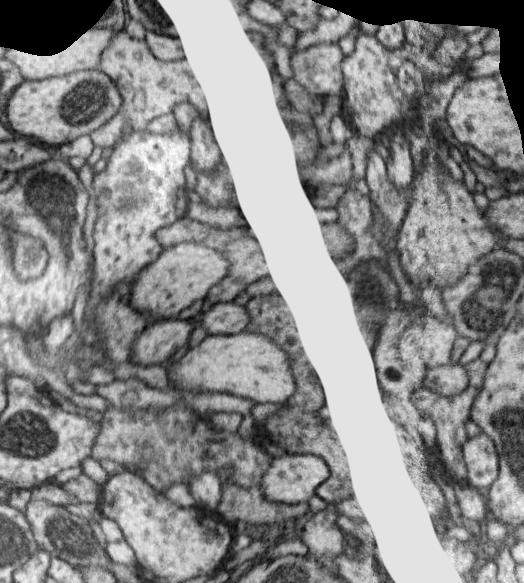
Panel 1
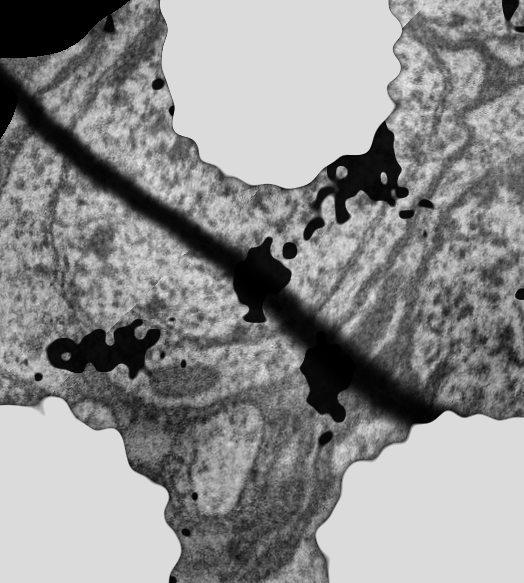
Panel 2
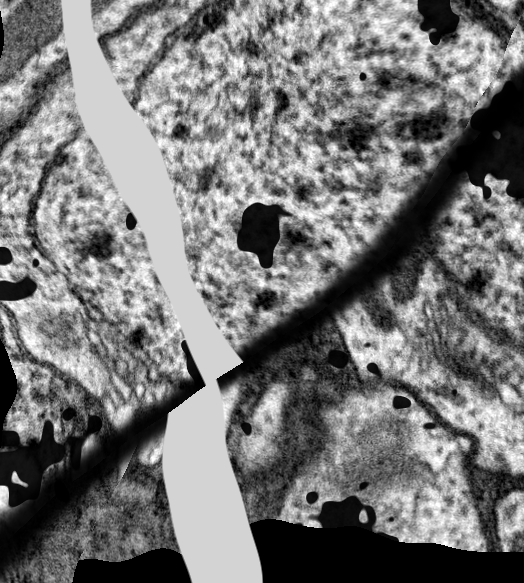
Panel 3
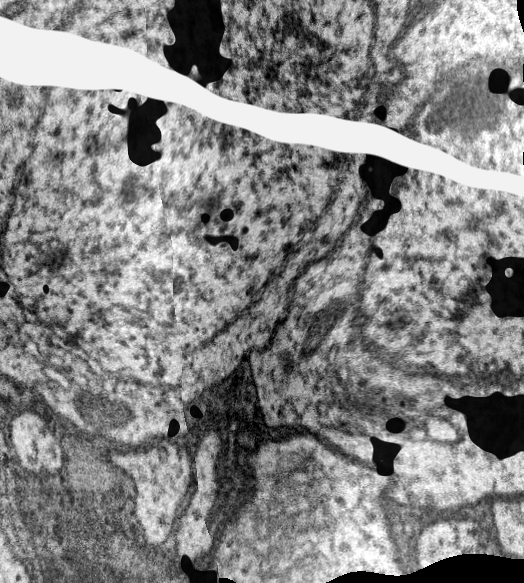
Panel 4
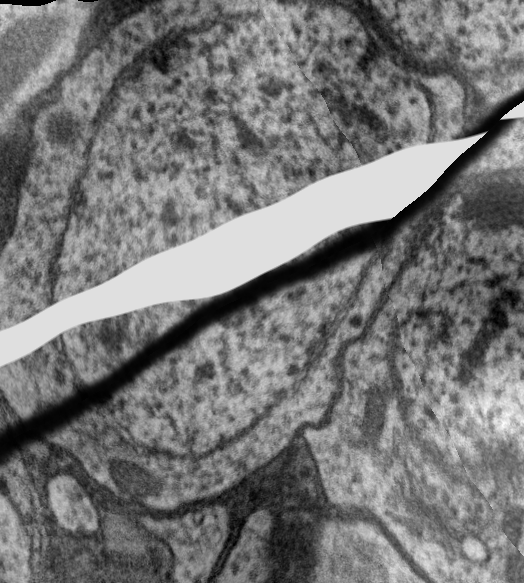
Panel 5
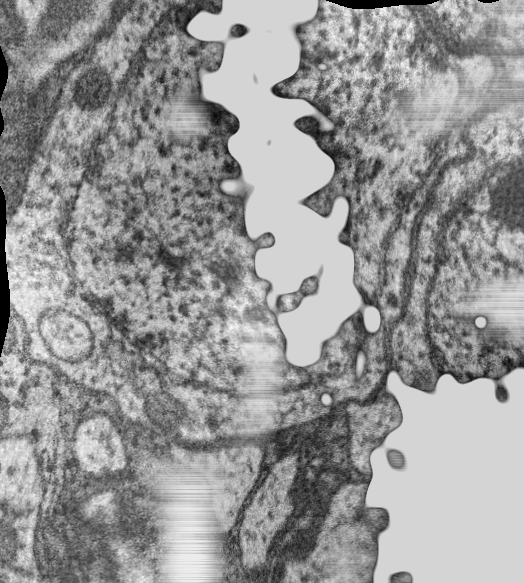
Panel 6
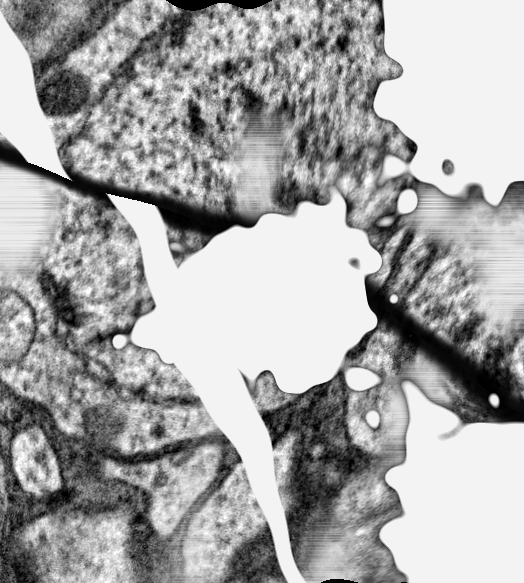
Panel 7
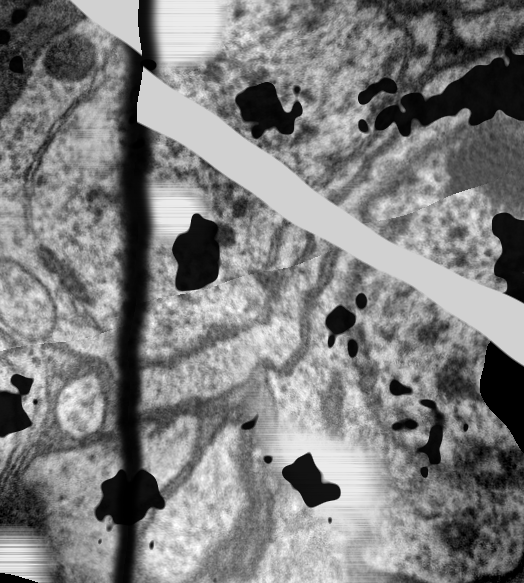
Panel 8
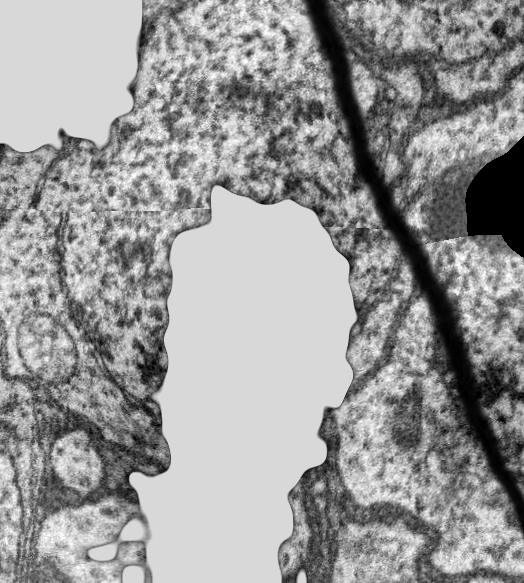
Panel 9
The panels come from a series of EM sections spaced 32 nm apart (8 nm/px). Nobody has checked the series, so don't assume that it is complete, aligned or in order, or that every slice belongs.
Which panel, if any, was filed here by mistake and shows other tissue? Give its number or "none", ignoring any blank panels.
1

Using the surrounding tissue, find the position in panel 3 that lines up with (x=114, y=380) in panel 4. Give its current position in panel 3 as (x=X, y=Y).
(x=165, y=387)

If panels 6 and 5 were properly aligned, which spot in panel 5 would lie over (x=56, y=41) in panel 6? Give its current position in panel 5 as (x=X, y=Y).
(x=14, y=81)

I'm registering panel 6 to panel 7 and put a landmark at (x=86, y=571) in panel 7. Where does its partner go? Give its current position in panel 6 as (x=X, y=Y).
(x=156, y=549)

